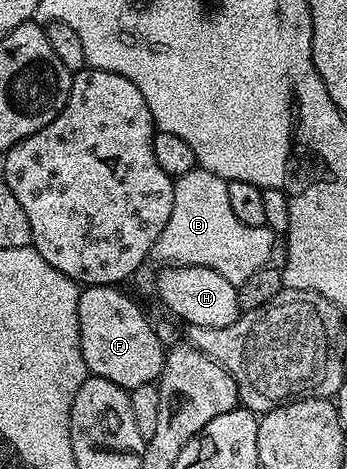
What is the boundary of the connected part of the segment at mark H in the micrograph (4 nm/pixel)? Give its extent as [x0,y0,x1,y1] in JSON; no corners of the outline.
[157,265,240,329]

